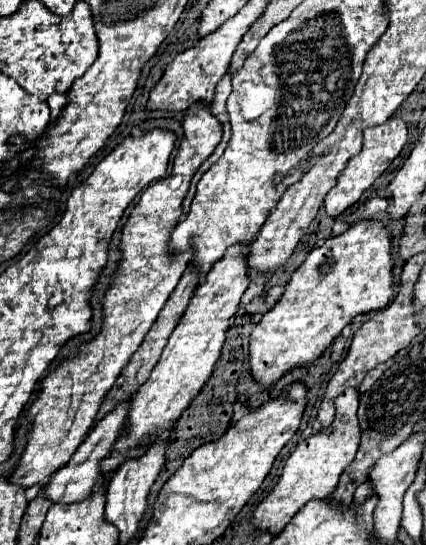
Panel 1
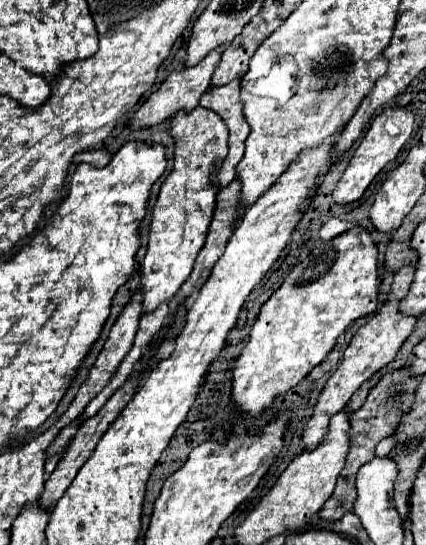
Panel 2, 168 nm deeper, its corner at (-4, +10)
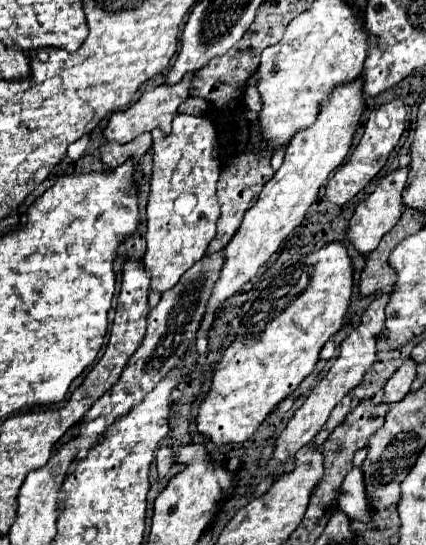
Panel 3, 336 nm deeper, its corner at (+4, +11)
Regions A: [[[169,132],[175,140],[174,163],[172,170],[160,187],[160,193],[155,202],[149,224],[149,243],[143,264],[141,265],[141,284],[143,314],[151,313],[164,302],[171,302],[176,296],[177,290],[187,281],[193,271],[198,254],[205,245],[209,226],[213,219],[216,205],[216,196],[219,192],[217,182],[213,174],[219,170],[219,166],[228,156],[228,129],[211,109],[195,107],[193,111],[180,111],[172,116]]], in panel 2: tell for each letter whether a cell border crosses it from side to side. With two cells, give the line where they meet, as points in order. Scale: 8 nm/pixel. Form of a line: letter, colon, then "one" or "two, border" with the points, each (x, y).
A: one

